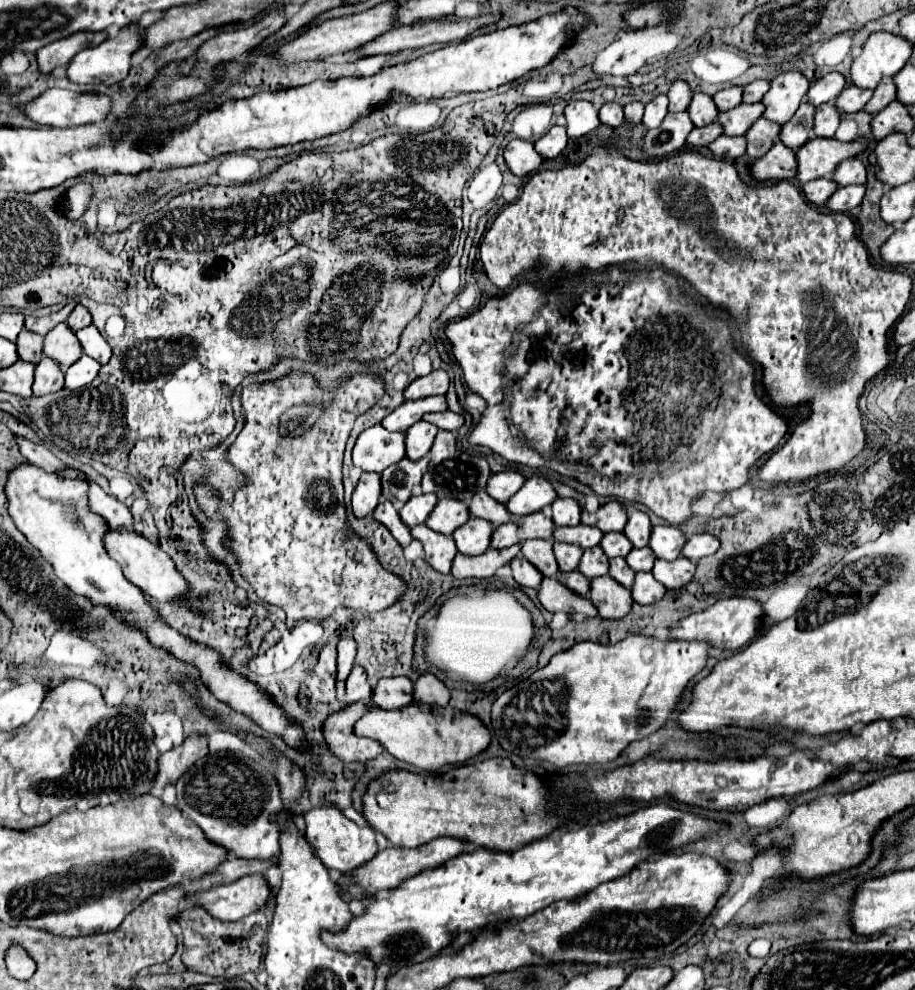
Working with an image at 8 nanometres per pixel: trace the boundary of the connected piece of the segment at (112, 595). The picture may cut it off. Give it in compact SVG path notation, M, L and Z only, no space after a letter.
M20 464L8 472L6 482L6 500L8 514L14 520L16 528L26 536L26 540L42 554L46 562L52 564L56 576L74 592L88 598L94 606L106 606L116 620L138 628L152 646L170 652L180 662L194 666L200 672L202 684L212 692L214 698L228 704L232 710L254 720L262 730L280 736L286 746L300 750L304 756L312 756L312 746L306 738L304 726L298 720L292 720L274 698L262 690L256 682L248 680L244 674L238 674L230 668L222 654L206 644L198 644L192 638L174 630L154 608L144 590L128 582L122 572L122 566L108 556L104 548L104 536L108 534L108 522L90 510L88 506L88 478L82 476L76 468L62 468L58 472L46 472L34 464Z

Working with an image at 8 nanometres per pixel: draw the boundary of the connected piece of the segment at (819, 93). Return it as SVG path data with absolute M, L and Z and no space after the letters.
M830 72L810 84L806 100L814 106L820 106L824 102L834 102L838 94L844 90L844 86L846 86L846 78L840 72Z

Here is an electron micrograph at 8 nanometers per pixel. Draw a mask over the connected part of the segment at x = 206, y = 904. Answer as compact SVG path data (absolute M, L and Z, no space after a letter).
M250 874L232 884L196 892L190 896L190 900L194 898L198 898L198 906L206 908L214 918L240 920L266 906L270 898L270 886L264 874Z

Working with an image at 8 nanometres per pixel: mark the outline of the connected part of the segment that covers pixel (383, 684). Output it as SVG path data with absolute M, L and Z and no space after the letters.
M406 676L382 678L374 686L372 700L382 710L400 710L414 702L414 682Z

